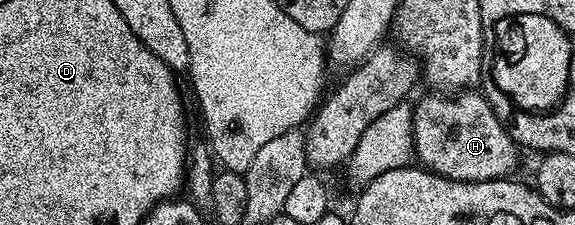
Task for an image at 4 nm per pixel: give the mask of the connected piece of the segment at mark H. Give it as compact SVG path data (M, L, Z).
M431 92L428 95L428 98L414 103L411 115L411 144L420 167L443 178L452 178L454 182L488 182L494 178L514 175L521 153L520 147L511 139L507 127L493 112L482 93L455 92L448 96L443 92Z

